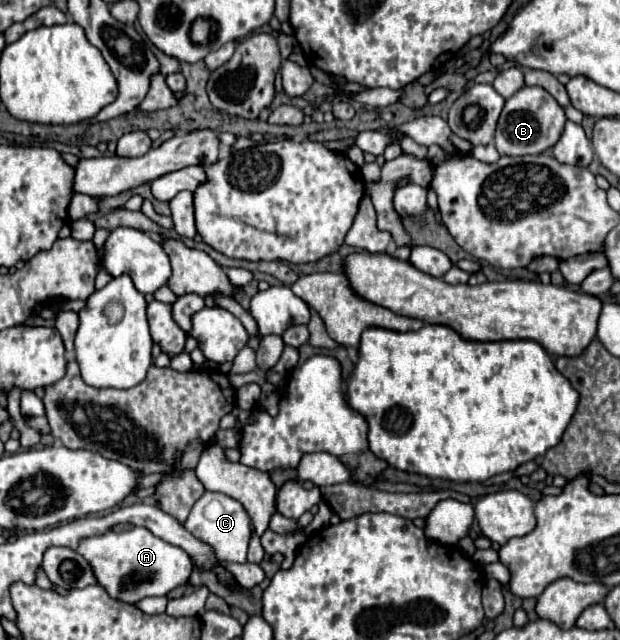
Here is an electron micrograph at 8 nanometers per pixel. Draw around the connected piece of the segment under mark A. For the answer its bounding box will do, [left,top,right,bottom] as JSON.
[77,527,191,603]

